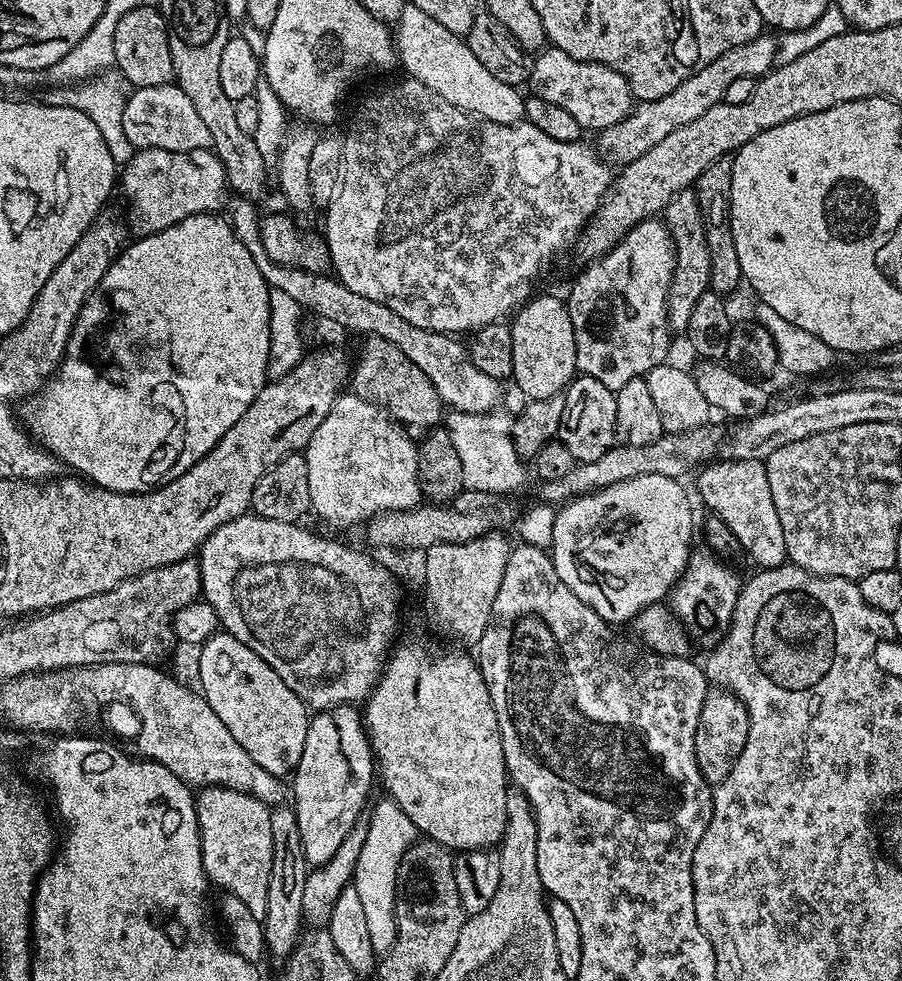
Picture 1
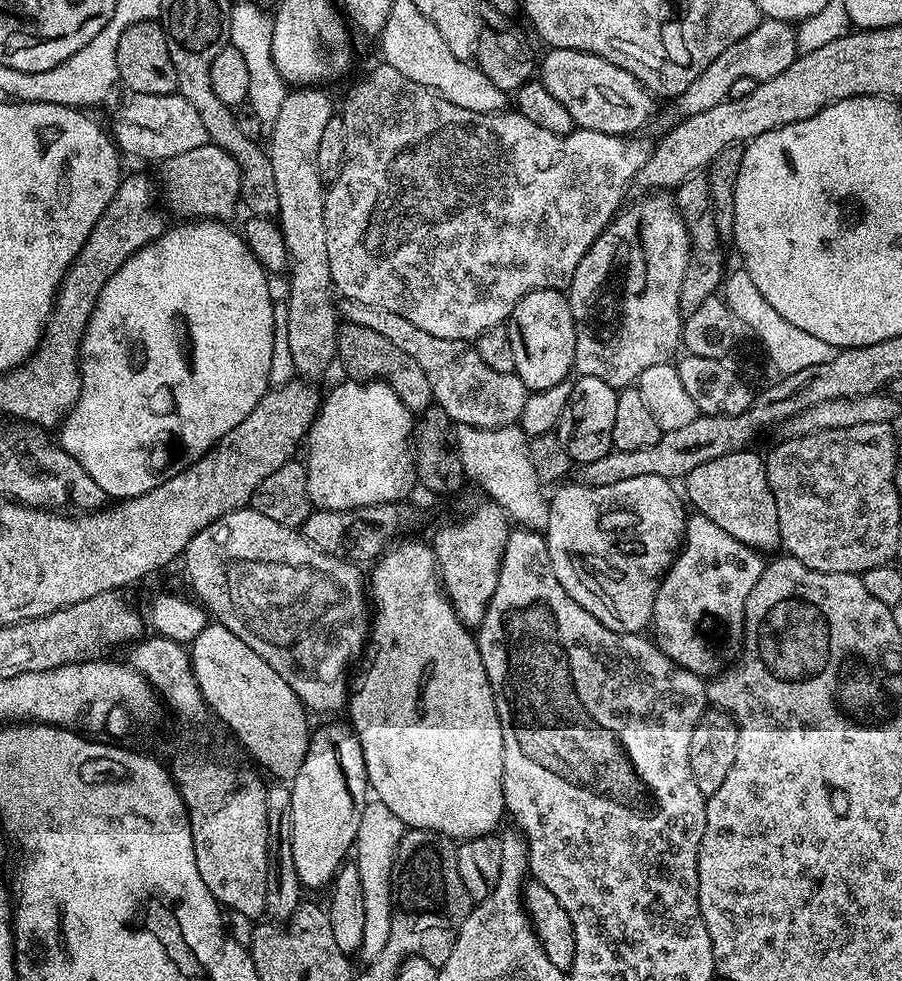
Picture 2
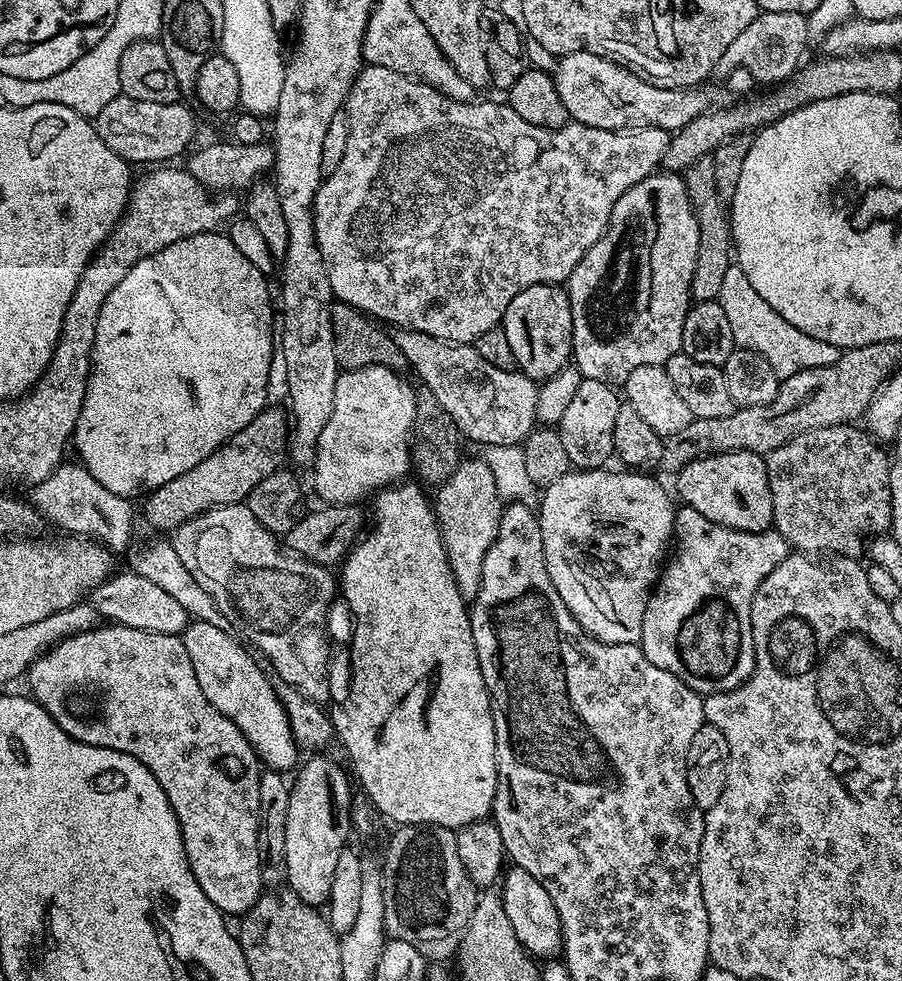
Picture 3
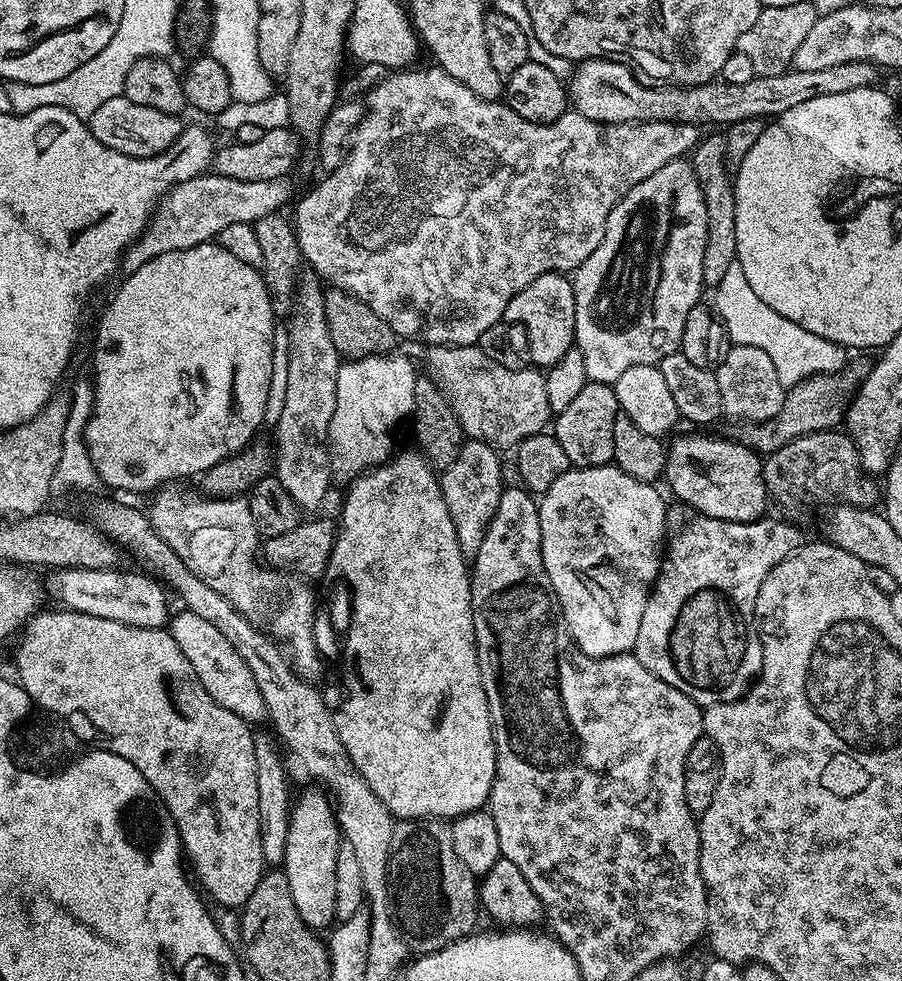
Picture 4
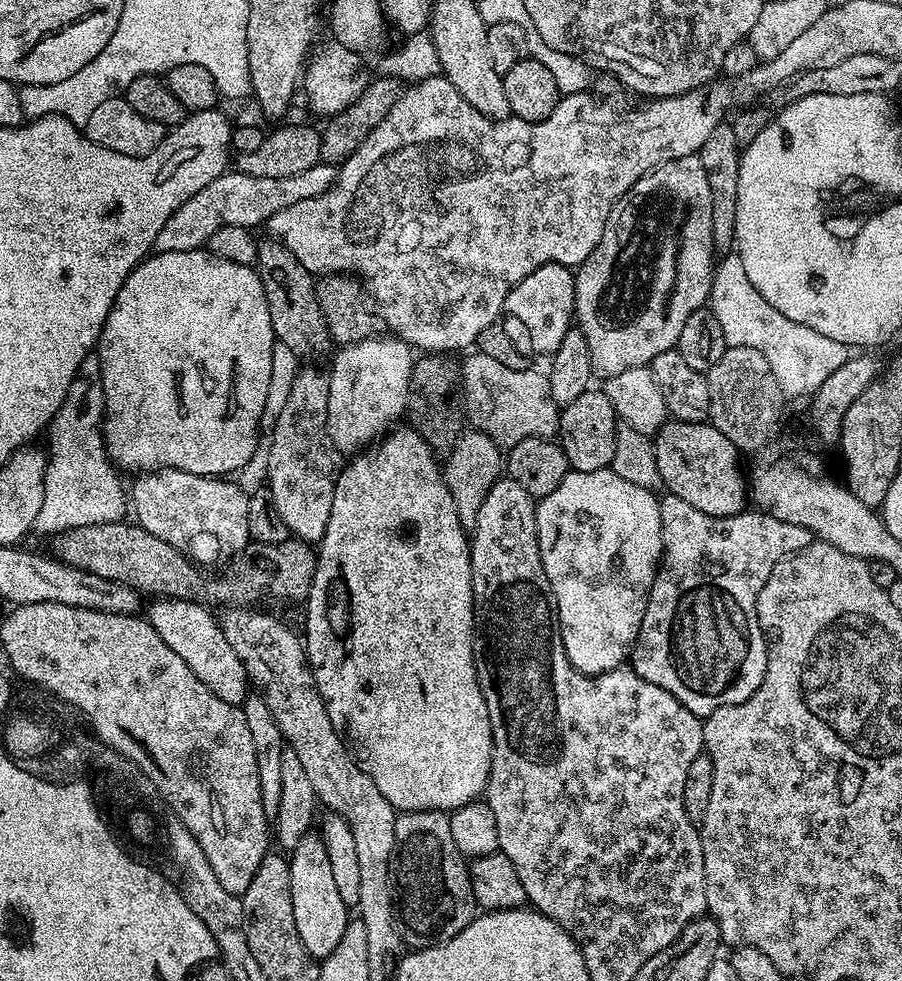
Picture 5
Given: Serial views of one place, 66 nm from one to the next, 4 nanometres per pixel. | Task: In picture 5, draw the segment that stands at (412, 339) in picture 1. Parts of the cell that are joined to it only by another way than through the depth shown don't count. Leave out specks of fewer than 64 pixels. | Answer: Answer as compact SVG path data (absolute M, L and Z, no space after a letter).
M478 350L473 351L471 354L473 356L463 357L462 360L462 400L466 405L466 420L469 425L477 432L485 432L485 434L493 440L494 443L500 445L501 449L507 450L514 447L518 442L522 442L522 438L542 438L547 440L549 438L555 437L560 431L560 413L561 409L554 402L554 398L550 394L550 386L548 385L548 377L543 371L532 372L531 367L523 368L522 370L510 370L510 366L502 366L502 362L497 362L496 359L490 358L490 354L482 354Z

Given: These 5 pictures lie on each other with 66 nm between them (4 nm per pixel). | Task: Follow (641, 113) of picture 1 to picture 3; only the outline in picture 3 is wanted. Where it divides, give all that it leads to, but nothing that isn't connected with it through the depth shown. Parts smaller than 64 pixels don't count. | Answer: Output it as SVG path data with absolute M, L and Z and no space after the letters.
M770 11L757 13L753 22L742 30L730 46L726 46L726 54L718 58L714 69L717 81L723 82L730 70L745 68L754 74L757 85L776 86L793 76L805 59L804 51L808 48L808 19L805 13L794 11Z

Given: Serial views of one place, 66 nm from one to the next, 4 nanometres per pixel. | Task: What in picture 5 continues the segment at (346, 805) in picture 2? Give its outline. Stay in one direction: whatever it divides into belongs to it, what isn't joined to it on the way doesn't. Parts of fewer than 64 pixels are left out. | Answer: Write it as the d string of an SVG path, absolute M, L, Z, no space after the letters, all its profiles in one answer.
M307 834L302 837L298 842L296 848L291 849L290 859L288 865L290 866L290 898L292 899L292 905L294 906L294 926L298 926L298 938L302 938L302 946L306 946L308 953L312 955L312 959L317 962L322 962L327 956L334 950L334 946L338 946L338 942L342 942L342 934L346 934L346 926L350 923L350 912L349 905L342 902L342 894L338 894L338 889L334 883L334 874L330 870L330 854L326 850L323 839L319 835Z

